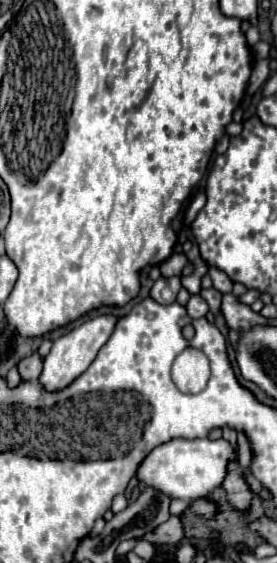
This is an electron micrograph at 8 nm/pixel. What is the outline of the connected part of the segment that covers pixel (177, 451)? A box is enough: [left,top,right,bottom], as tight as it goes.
[136,438,236,500]

